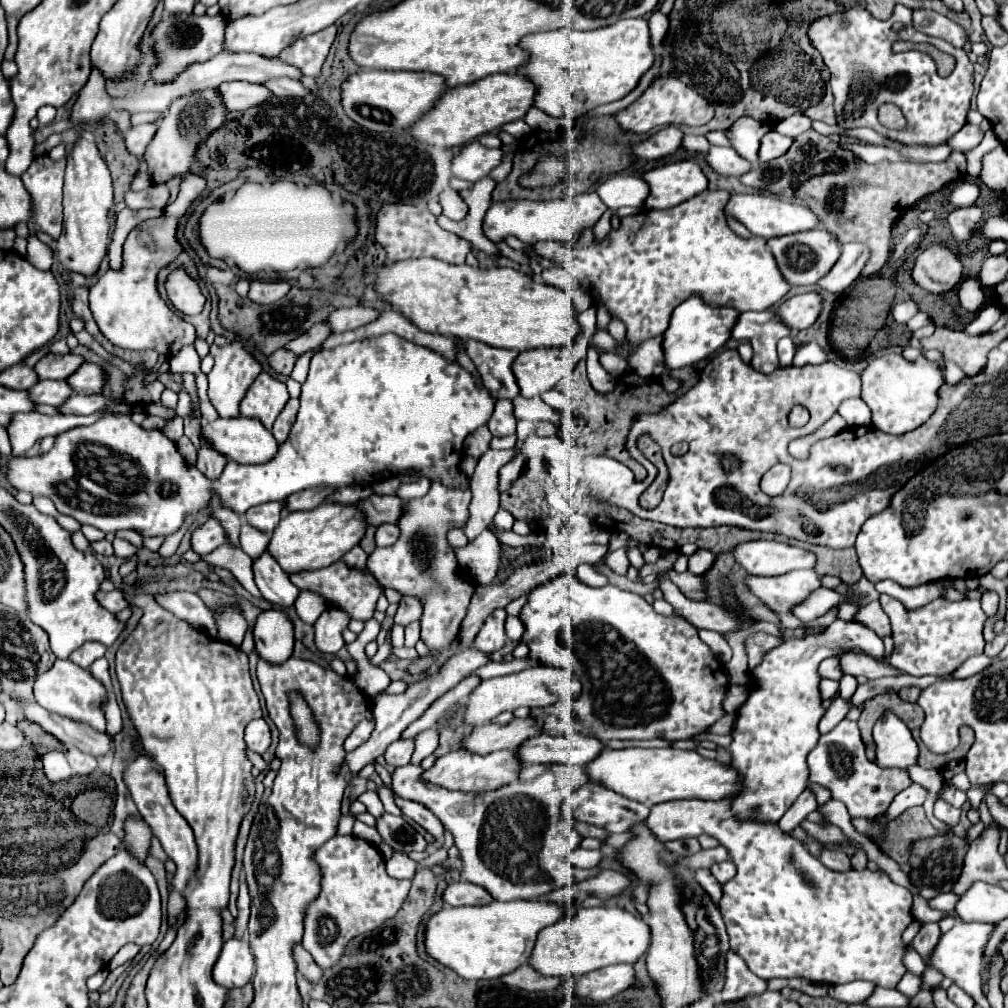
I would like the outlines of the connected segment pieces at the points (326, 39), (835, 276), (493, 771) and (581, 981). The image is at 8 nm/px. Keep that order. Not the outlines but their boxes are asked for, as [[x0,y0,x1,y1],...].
[[278,26,336,78],[818,244,870,294],[422,750,520,792],[574,964,634,1002]]

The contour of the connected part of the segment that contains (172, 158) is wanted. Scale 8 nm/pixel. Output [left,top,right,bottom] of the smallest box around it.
[146,88,226,184]

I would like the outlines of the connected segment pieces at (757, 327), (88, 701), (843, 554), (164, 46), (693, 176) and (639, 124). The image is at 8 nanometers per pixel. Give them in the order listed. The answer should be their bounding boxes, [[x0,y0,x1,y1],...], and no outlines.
[[732,312,792,374],[34,660,106,732],[784,538,862,584],[154,16,224,82],[642,160,708,208],[616,76,714,134]]

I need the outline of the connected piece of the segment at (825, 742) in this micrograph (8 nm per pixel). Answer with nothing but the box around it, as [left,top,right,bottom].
[808,720,912,818]

